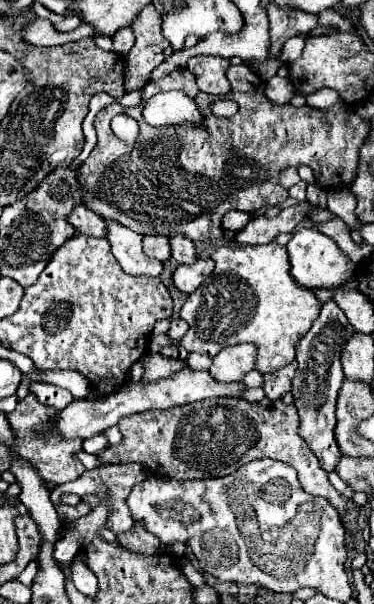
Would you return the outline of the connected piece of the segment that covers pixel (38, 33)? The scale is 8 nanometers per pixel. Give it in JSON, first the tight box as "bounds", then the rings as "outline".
{"bounds":[22,17,92,47],"outline":[[[36,17],[26,25],[22,37],[28,45],[44,45],[46,47],[46,45],[64,45],[64,43],[78,41],[78,39],[84,39],[90,35],[92,35],[92,27],[84,27],[84,25],[80,25],[72,33],[58,33],[50,21]]]}

